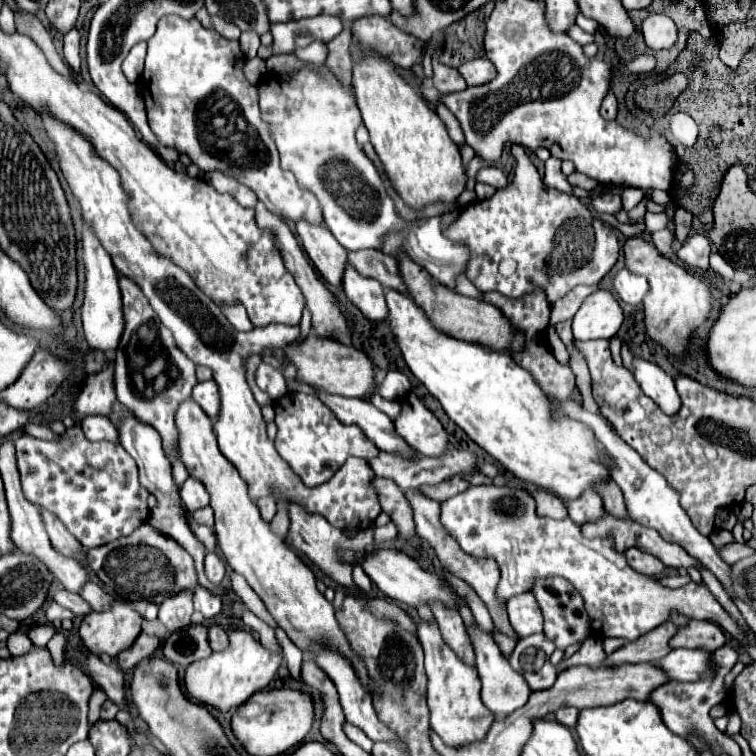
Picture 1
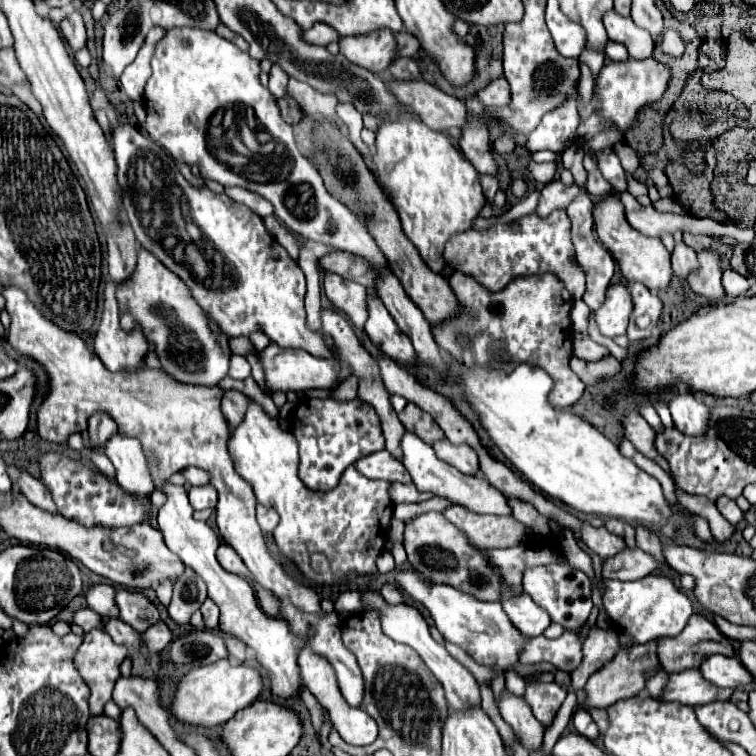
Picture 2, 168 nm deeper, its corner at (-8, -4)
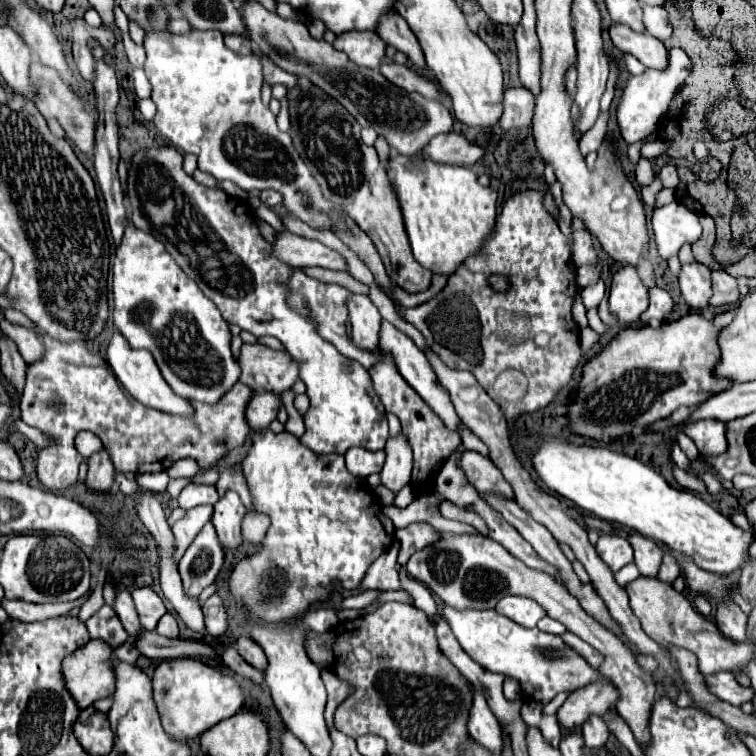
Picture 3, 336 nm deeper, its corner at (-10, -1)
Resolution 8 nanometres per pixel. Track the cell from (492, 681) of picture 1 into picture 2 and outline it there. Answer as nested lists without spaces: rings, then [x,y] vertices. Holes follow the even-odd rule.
[[[504,689],[498,699],[498,709],[502,719],[514,729],[516,735],[520,735],[522,745],[526,749],[540,749],[542,745],[542,723],[534,717],[530,705],[524,697],[518,697]]]

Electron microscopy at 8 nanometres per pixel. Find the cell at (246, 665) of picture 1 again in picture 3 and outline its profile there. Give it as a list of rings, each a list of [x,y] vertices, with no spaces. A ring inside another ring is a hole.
[[[194,658],[164,660],[154,670],[154,700],[164,724],[164,730],[174,740],[190,740],[206,732],[224,718],[234,716],[244,702],[238,682],[224,670],[208,666]]]

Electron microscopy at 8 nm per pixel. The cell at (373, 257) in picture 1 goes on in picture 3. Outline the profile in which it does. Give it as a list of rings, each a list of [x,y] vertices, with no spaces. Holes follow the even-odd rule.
[[[286,230],[276,232],[276,238],[272,242],[272,256],[292,268],[320,266],[330,270],[346,270],[346,262],[338,252],[330,250],[318,240],[296,236]]]

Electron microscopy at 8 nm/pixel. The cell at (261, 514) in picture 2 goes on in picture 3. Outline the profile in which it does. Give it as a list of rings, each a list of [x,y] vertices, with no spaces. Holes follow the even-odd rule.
[[[246,514],[242,520],[242,538],[252,542],[252,544],[260,544],[260,540],[264,540],[264,534],[268,530],[268,518],[264,518],[264,514]]]

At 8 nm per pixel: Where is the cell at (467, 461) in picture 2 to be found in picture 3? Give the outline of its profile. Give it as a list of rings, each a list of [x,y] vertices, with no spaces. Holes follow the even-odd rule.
[[[464,450],[460,464],[468,480],[476,486],[480,494],[498,494],[504,498],[514,498],[512,488],[508,486],[504,476],[496,470],[490,458],[484,458],[482,454],[476,454],[472,450]]]

